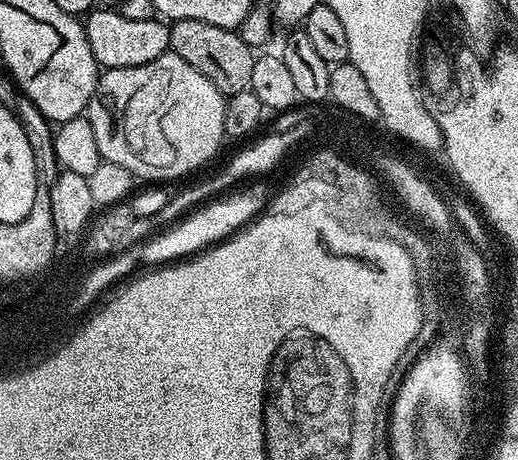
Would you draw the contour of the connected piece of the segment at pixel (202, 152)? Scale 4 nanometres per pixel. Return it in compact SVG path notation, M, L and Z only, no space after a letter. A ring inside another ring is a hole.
M169 51L138 67L104 69L99 74L94 95L88 100L86 116L90 127L94 127L94 139L103 160L126 167L133 178L145 177L148 183L168 183L164 181L184 177L206 164L219 151L220 144L225 144L225 100L225 94L220 93L206 75L194 71L186 59L178 59L176 53Z

